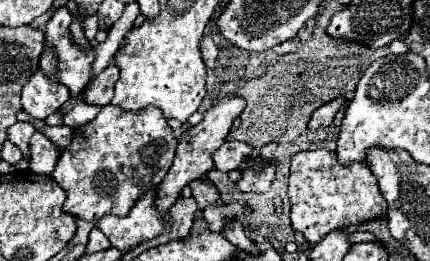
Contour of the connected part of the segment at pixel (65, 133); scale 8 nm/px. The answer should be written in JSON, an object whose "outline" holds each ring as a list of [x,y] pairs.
{"outline":[[[20,110],[18,114],[18,120],[20,122],[30,122],[38,132],[46,134],[54,144],[58,144],[60,148],[66,148],[70,144],[70,138],[72,138],[72,128],[66,128],[66,126],[46,126],[42,120],[36,120],[32,116],[28,116],[24,110]]]}

